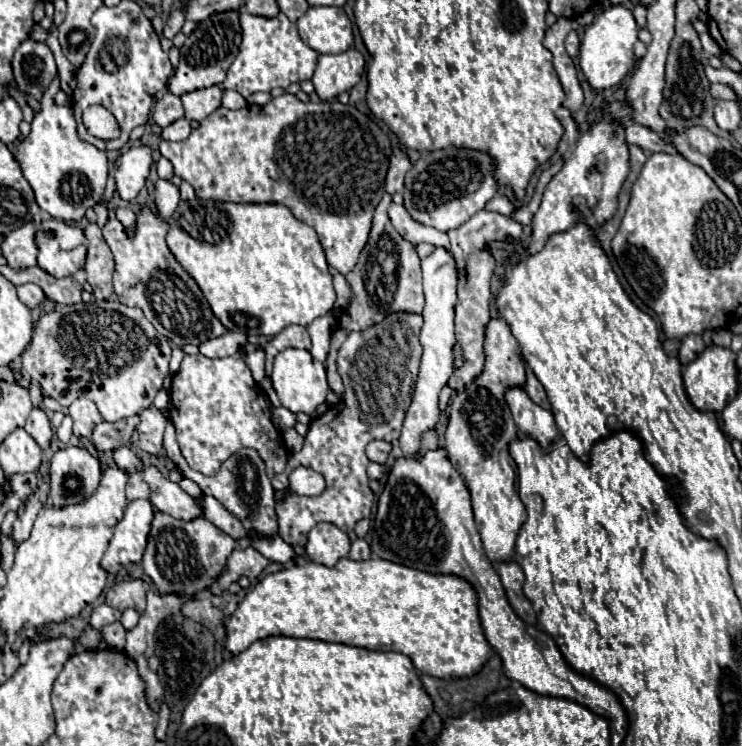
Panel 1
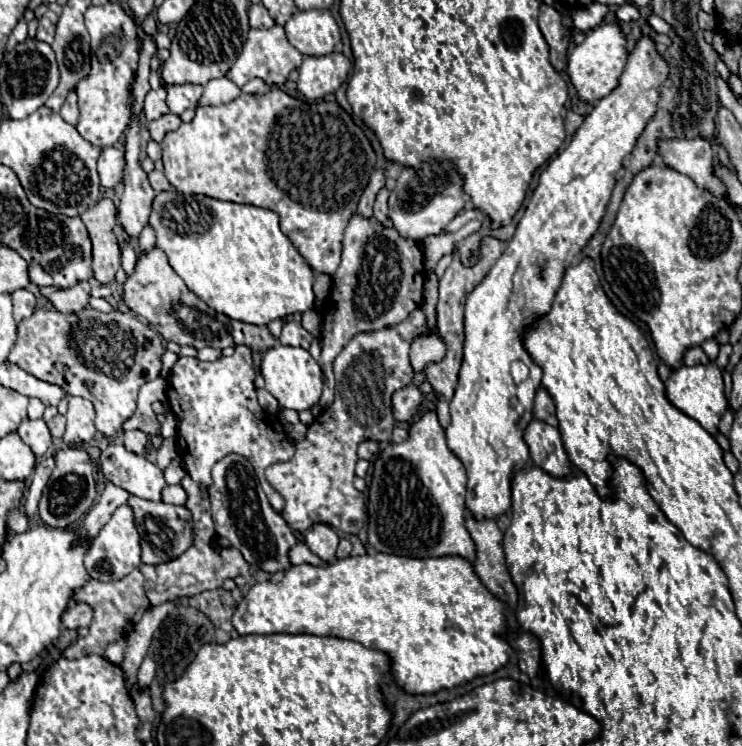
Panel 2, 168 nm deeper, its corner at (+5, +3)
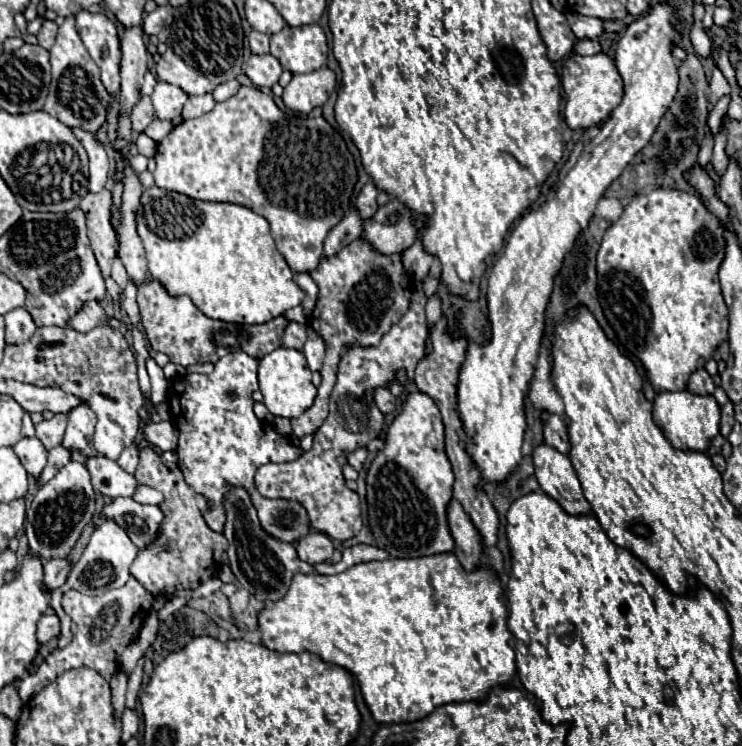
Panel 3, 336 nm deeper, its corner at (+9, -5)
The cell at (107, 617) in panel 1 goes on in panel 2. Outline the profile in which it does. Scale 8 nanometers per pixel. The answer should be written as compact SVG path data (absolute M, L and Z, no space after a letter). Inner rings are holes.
M74 602L64 610L64 616L60 618L62 624L70 630L78 630L78 628L88 628L88 624L92 622L92 608L88 604L82 602Z

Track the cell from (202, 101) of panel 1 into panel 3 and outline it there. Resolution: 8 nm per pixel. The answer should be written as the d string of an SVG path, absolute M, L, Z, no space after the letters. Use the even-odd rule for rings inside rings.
M158 82L152 94L152 104L156 110L156 116L162 120L172 120L176 116L180 116L184 104L188 100L188 94L172 84L166 82Z

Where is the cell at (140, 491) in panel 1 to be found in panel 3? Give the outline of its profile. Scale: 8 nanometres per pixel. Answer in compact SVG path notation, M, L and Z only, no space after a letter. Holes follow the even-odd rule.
M68 556L46 560L44 562L44 588L48 588L48 590L60 588L66 582L68 574L72 572L72 568L74 566L72 566Z

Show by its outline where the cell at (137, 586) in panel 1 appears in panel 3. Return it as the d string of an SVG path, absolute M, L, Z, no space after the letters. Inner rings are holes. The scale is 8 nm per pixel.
M130 578L122 588L118 590L108 590L102 596L84 596L76 590L68 590L62 596L62 608L64 612L72 618L72 642L62 648L52 652L42 666L36 670L36 674L24 678L18 686L20 690L20 700L26 702L32 694L40 692L48 682L52 682L58 674L70 668L80 668L88 666L100 672L106 680L110 680L112 674L118 672L120 668L120 654L124 648L132 642L132 638L138 634L144 616L152 610L152 596L134 580Z

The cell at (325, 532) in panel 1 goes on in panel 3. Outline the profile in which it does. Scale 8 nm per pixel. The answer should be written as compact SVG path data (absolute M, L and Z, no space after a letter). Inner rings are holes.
M308 532L304 538L296 542L296 550L300 560L308 564L318 564L318 562L328 562L332 558L334 546L330 536L322 532Z

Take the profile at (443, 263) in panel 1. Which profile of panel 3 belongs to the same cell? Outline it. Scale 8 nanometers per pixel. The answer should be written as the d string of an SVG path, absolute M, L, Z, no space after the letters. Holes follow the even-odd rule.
M378 388L378 390L376 390L374 400L376 400L376 406L380 408L382 414L390 414L390 412L396 410L396 402L398 402L398 398L396 398L392 392L384 390L384 388Z

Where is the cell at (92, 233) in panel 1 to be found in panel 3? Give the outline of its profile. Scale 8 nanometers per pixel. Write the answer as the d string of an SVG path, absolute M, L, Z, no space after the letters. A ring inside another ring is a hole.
M102 190L98 194L84 196L80 204L82 212L86 214L88 238L98 260L100 272L104 278L110 278L112 262L116 260L116 232L112 228L112 194Z

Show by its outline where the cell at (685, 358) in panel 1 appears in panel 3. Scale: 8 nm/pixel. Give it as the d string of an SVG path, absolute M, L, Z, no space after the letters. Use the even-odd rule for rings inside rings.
M704 368L692 372L688 378L688 390L690 392L714 392L714 388L716 388L714 380Z

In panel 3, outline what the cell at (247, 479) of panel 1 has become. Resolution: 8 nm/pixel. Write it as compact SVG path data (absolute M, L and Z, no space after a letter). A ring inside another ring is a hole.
M230 486L228 492L222 498L224 510L226 510L226 524L224 524L224 536L228 540L228 558L230 568L238 580L238 586L248 590L258 600L280 600L290 586L290 580L294 574L304 572L312 574L314 568L306 562L302 562L296 554L294 544L282 542L278 538L272 538L264 528L260 526L256 508L250 500L250 494L240 486Z

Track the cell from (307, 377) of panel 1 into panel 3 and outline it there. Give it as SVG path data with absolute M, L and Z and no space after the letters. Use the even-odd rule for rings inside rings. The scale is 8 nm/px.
M276 348L274 352L266 354L258 362L258 382L260 392L264 394L264 404L274 416L282 418L296 418L304 414L316 400L316 386L312 384L312 372L306 364L306 358L298 350Z

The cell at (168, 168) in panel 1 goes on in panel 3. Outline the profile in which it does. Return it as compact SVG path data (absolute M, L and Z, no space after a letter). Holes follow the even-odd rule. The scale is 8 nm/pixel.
M140 134L138 140L136 140L136 146L138 146L138 152L144 154L146 158L152 158L156 154L156 142L152 138L148 138L146 134Z

